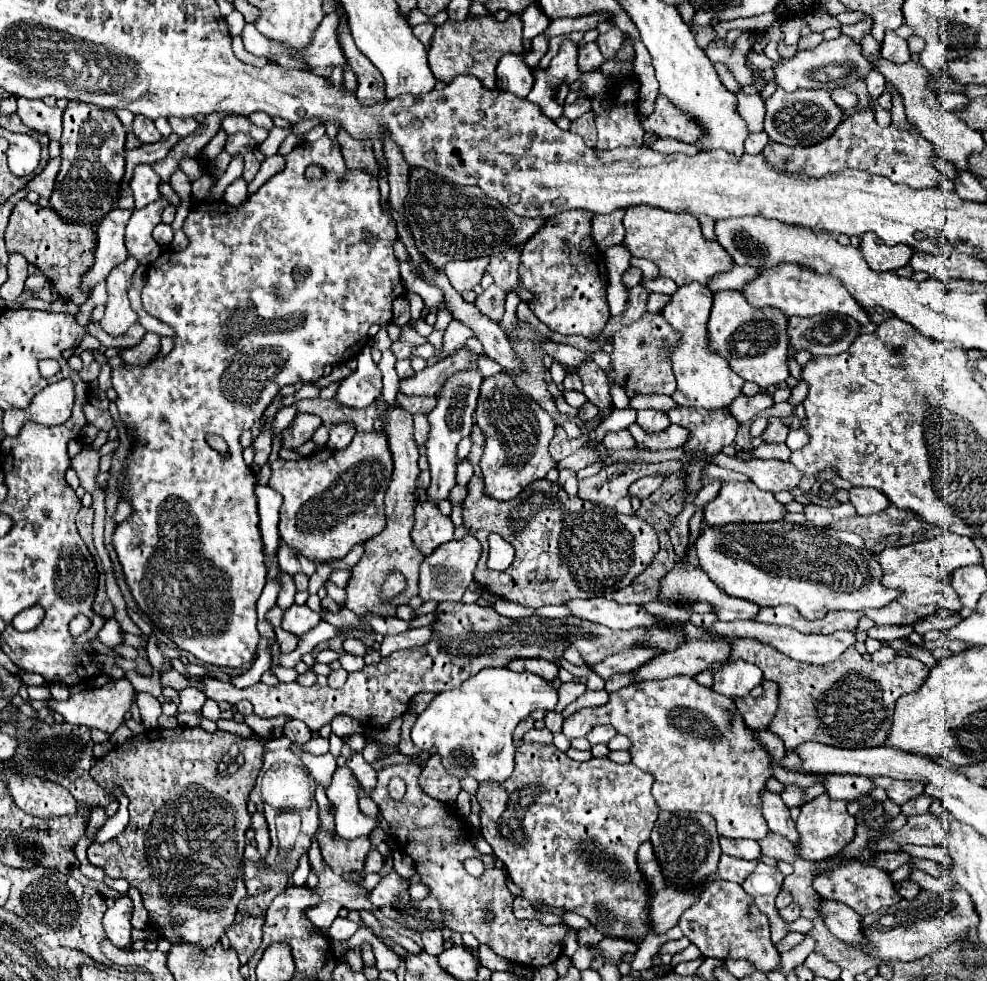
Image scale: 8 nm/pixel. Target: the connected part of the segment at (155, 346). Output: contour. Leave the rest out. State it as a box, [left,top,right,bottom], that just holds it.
[120,333,160,365]

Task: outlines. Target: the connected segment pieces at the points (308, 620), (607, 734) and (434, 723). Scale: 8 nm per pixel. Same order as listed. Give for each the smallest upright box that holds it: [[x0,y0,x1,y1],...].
[[282,605,320,635],[586,725,616,745],[412,669,558,783]]

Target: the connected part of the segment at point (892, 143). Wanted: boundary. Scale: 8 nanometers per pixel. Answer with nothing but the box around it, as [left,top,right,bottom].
[762,109,942,189]

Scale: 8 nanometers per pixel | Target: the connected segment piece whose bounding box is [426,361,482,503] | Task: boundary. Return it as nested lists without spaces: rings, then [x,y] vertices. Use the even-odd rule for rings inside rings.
[[[470,361],[468,369],[456,371],[454,375],[450,375],[446,379],[446,383],[442,385],[442,389],[436,393],[438,405],[428,415],[430,433],[426,439],[426,457],[428,457],[430,473],[432,473],[432,485],[428,487],[428,501],[430,503],[438,503],[440,499],[446,499],[450,489],[456,485],[456,461],[458,461],[456,459],[456,447],[458,447],[460,439],[468,437],[472,427],[474,427],[472,413],[476,409],[480,383],[482,383],[482,375],[480,375],[476,363]]]

